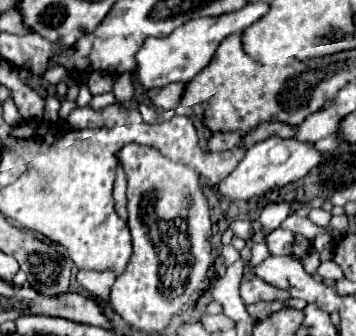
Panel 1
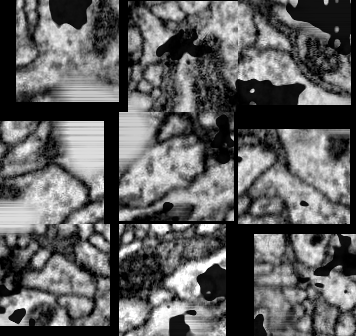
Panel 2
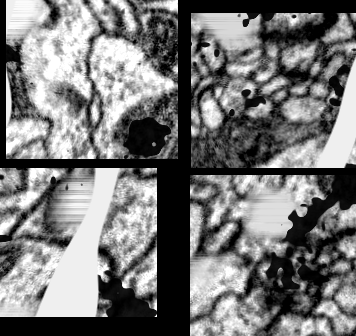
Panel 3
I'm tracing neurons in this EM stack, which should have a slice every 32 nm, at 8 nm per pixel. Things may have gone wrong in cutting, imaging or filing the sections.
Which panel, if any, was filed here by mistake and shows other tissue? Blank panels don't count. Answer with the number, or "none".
none

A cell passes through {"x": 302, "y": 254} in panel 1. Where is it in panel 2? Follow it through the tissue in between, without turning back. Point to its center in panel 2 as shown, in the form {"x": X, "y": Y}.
{"x": 325, "y": 317}

